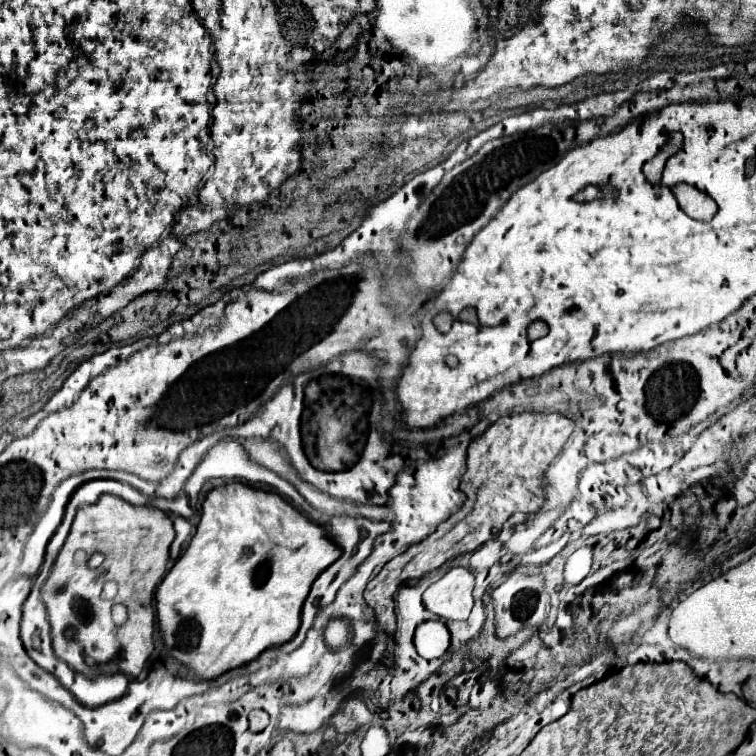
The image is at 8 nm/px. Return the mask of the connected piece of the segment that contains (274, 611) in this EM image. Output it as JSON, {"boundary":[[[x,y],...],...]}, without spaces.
{"boundary":[[[227,483],[223,487],[215,487],[213,491],[209,491],[209,495],[207,495],[207,499],[203,503],[201,521],[199,521],[197,531],[191,537],[185,553],[173,565],[173,569],[165,575],[165,579],[161,581],[161,585],[157,587],[157,593],[155,593],[157,623],[159,623],[159,631],[161,631],[165,647],[169,649],[169,653],[181,665],[191,669],[197,679],[207,679],[207,681],[211,681],[211,679],[215,679],[215,677],[219,677],[219,675],[223,675],[223,673],[227,673],[231,669],[237,669],[241,665],[247,665],[247,663],[255,661],[265,649],[279,647],[279,645],[283,645],[283,643],[293,639],[293,635],[295,635],[295,631],[299,629],[299,623],[301,623],[299,617],[301,617],[303,601],[307,599],[313,581],[319,577],[319,573],[323,573],[339,557],[339,553],[341,553],[339,547],[335,543],[331,543],[331,539],[327,539],[327,535],[323,535],[323,527],[309,523],[309,519],[303,513],[295,511],[295,507],[291,507],[285,499],[279,499],[279,495],[269,493],[269,491],[259,491],[259,489],[247,487],[243,483]]]}

